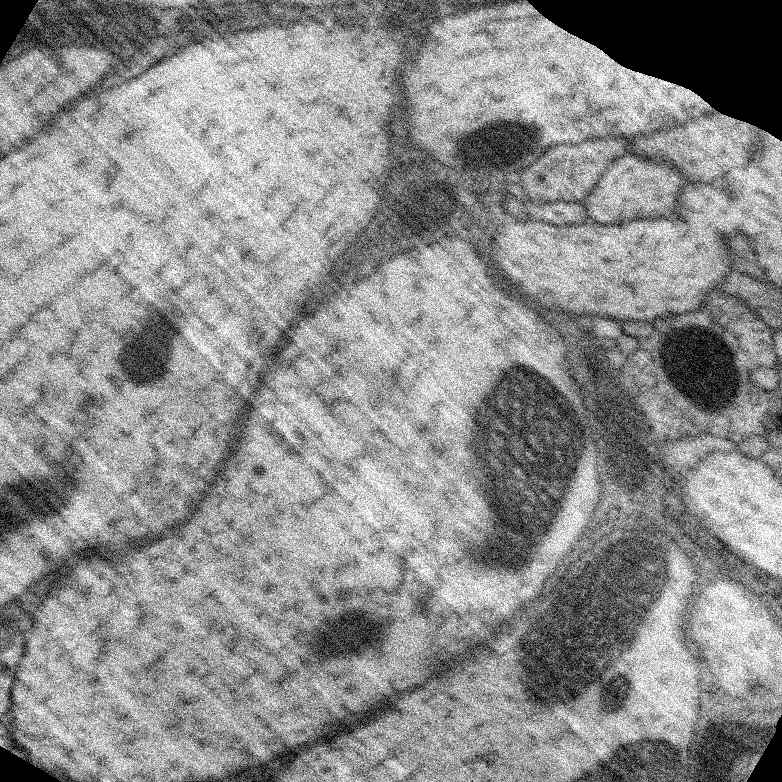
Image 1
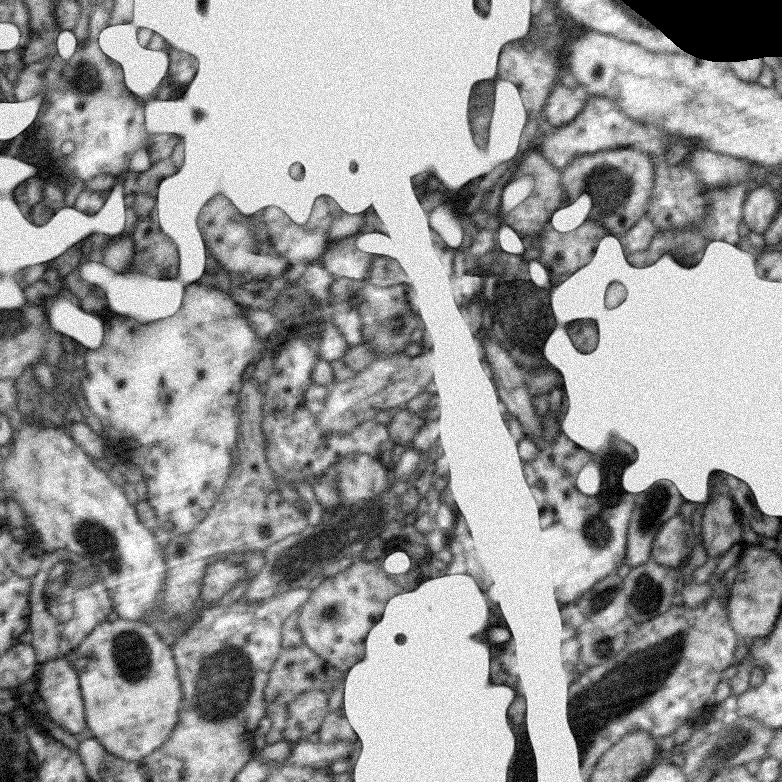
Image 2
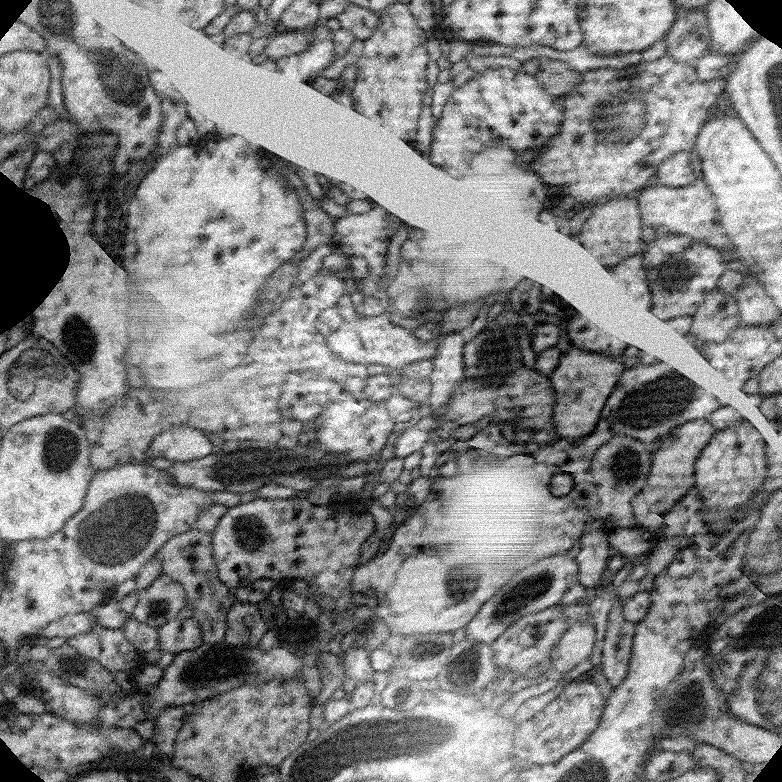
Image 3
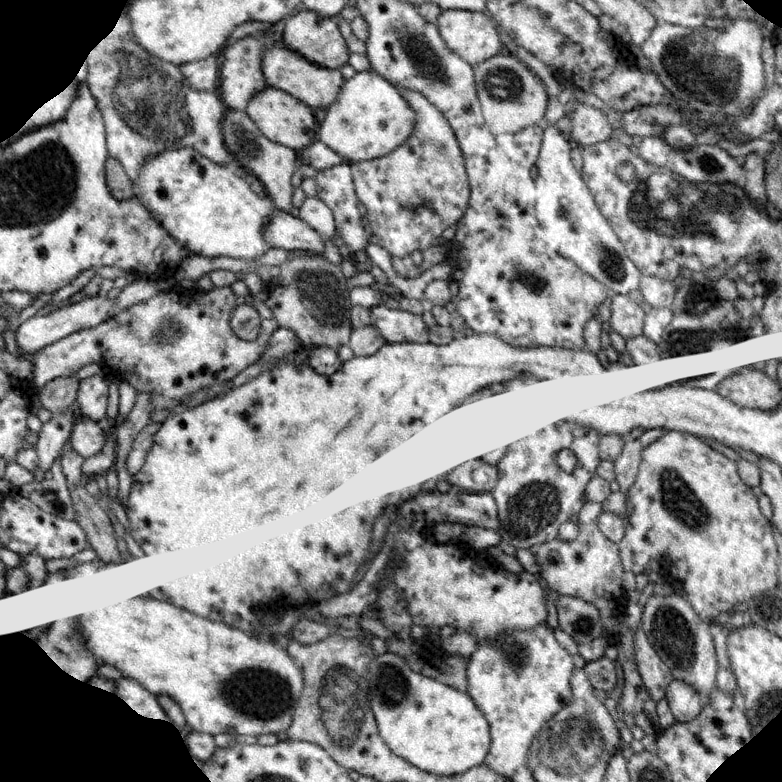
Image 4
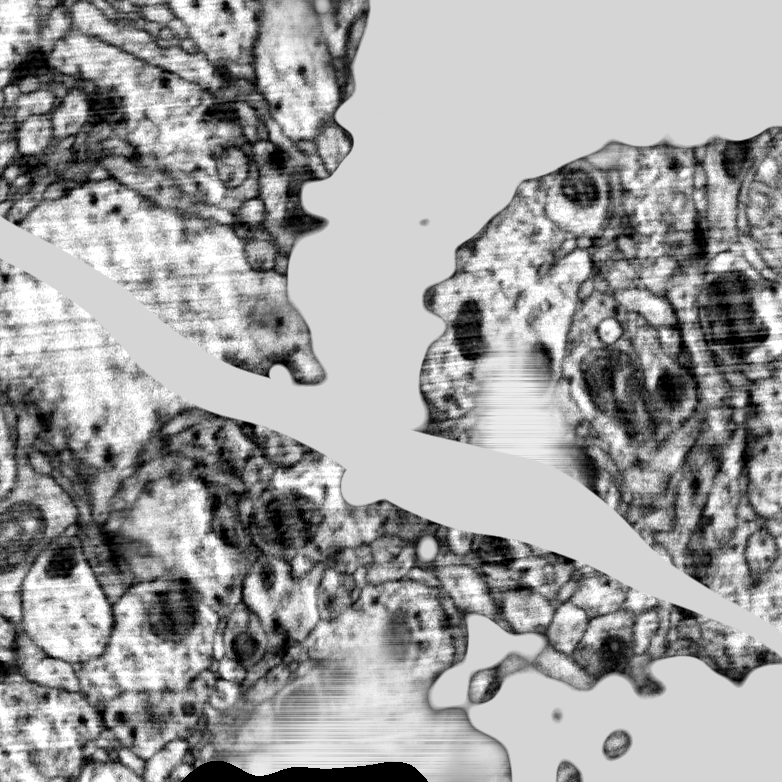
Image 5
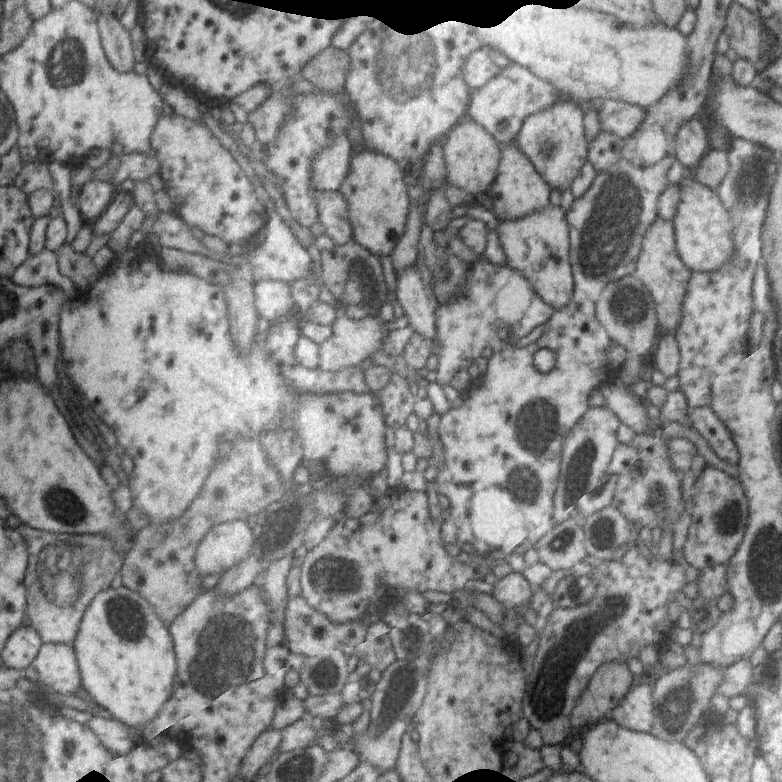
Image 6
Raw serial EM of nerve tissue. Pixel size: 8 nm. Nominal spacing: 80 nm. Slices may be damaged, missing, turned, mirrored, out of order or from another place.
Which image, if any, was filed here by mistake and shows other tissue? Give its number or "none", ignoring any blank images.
1

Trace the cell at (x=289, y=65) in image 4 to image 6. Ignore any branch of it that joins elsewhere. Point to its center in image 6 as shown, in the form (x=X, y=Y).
(x=518, y=190)

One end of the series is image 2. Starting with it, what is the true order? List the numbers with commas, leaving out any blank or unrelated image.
2, 3, 6, 5, 4

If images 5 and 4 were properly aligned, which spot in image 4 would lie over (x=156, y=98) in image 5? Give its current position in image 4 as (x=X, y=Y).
(x=145, y=332)

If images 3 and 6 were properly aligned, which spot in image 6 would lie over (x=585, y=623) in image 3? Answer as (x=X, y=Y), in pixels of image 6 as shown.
(x=677, y=433)

